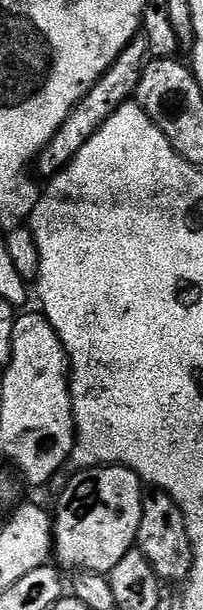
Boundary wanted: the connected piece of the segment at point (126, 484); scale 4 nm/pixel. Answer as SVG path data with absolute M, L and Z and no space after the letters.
M94 466L77 472L57 502L57 514L55 510L52 515L56 561L62 567L81 566L77 568L87 568L90 574L108 575L134 549L142 493L141 479L126 466Z

